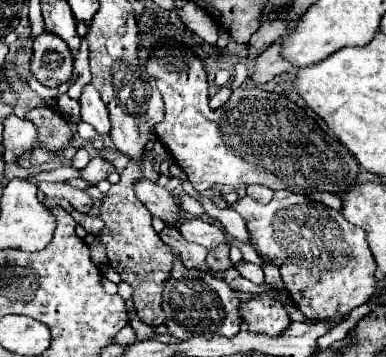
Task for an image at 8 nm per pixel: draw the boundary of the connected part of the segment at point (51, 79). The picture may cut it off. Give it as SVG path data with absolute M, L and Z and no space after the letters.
M43 32L33 42L31 74L37 82L49 88L57 88L71 80L73 74L73 54L65 40L51 32Z

